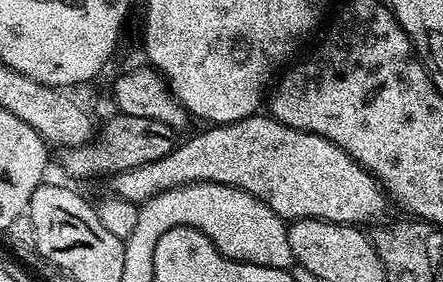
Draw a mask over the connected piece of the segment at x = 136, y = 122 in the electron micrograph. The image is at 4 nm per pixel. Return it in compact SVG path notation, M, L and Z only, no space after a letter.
M117 112L103 123L104 135L100 142L93 140L87 146L66 146L59 151L60 166L72 178L96 178L99 174L111 176L120 174L154 160L162 160L178 145L177 131L154 119L139 119Z

